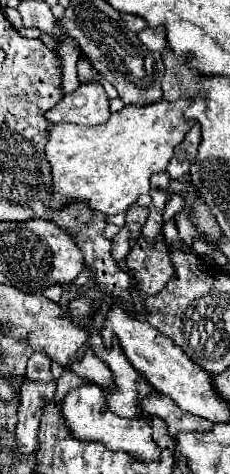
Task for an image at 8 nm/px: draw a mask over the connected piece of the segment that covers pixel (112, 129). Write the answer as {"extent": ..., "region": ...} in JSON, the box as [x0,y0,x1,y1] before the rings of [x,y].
{"extent":[45,98,195,216],"region":[[[161,98],[147,106],[125,106],[99,126],[55,124],[45,148],[53,172],[51,208],[63,208],[71,200],[87,200],[93,210],[103,210],[107,216],[125,212],[141,194],[149,194],[151,176],[165,172],[173,148],[195,124],[185,118],[187,106],[191,106],[189,98],[177,102]]]}

